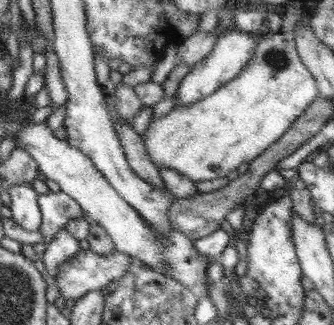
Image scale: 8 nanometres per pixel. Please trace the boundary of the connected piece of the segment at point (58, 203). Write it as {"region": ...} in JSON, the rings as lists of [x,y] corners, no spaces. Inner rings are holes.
{"region":[[[63,191],[40,194],[38,206],[42,215],[39,231],[45,237],[46,243],[51,242],[51,239],[59,233],[59,229],[65,227],[71,220],[84,217],[77,202]]]}

